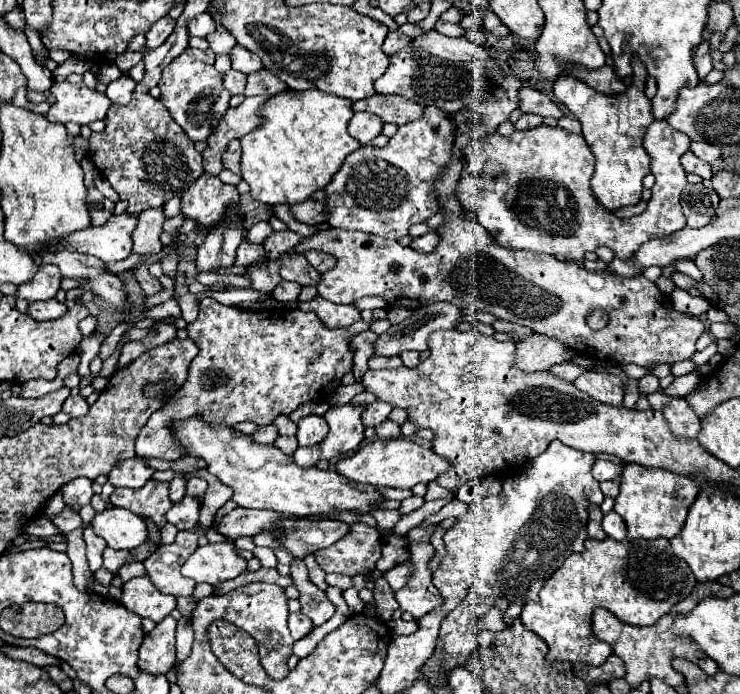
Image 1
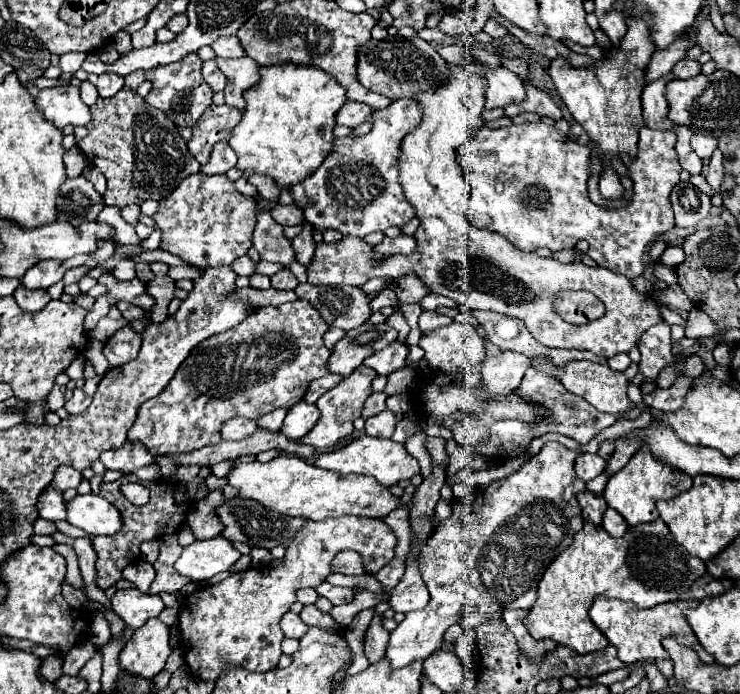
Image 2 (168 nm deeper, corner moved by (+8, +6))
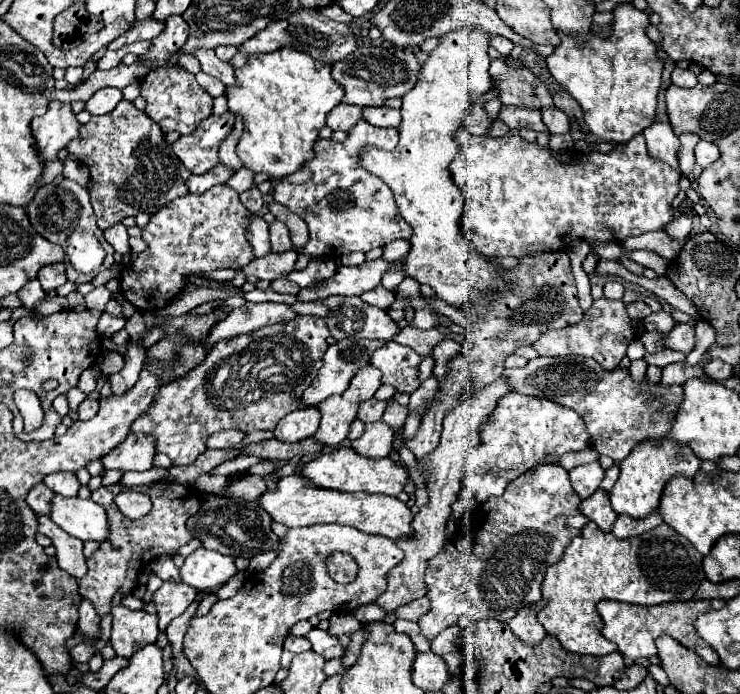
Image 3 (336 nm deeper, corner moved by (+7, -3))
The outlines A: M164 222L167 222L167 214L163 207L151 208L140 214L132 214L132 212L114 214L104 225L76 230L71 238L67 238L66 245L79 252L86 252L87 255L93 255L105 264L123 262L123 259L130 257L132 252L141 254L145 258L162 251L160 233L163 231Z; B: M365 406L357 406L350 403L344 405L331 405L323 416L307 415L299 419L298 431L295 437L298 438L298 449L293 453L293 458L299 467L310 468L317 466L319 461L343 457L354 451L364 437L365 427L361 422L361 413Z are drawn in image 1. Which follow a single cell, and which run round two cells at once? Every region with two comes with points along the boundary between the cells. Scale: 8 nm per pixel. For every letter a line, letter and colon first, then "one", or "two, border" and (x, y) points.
A: two, border (139, 214), (138, 222), (131, 234), (133, 251)
B: two, border (323, 416), (328, 425), (327, 435), (316, 444), (299, 446)

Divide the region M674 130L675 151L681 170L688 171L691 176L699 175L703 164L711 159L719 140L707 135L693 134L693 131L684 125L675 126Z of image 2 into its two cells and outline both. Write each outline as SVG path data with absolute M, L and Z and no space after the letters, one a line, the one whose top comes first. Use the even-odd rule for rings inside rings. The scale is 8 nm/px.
M684 125L675 126L675 151L680 162L681 170L686 170L691 176L699 175L703 169L704 160L700 159L691 147L693 131Z
M692 134L691 147L693 151L700 157L700 159L705 162L709 161L717 148L719 140L715 137L702 135L702 134Z

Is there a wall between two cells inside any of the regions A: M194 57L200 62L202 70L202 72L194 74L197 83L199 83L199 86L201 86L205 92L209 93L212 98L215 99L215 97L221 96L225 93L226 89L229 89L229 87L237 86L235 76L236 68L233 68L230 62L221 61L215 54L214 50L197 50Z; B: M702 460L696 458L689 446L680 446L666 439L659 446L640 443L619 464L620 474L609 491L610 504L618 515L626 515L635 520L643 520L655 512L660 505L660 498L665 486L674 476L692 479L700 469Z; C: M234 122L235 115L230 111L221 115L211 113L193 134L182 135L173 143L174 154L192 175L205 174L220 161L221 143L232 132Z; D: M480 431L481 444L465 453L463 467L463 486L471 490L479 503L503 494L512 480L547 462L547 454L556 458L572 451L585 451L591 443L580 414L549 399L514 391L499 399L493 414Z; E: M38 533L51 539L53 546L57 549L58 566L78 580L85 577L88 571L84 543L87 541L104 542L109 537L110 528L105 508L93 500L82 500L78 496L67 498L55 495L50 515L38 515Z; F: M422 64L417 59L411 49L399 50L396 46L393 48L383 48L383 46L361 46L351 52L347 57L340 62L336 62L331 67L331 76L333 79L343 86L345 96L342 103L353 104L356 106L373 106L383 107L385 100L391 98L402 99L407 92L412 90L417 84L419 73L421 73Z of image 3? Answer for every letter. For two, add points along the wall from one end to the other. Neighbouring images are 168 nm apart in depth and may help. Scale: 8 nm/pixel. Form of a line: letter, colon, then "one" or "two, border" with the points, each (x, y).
A: two, border (202, 72), (204, 71), (216, 77), (226, 88)
B: one
C: one
D: one
E: two, border (50, 515), (65, 532), (84, 542)
F: one

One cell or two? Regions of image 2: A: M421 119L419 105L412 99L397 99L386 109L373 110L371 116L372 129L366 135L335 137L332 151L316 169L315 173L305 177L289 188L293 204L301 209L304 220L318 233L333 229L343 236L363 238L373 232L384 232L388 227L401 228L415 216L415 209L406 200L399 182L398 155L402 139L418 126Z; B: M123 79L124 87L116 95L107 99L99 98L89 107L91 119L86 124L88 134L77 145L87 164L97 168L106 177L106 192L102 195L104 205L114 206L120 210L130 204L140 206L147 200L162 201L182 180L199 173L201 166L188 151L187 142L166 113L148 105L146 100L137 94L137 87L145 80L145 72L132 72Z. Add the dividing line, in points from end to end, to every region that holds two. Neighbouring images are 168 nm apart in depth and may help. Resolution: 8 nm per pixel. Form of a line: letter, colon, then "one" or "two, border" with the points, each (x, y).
A: one
B: one

